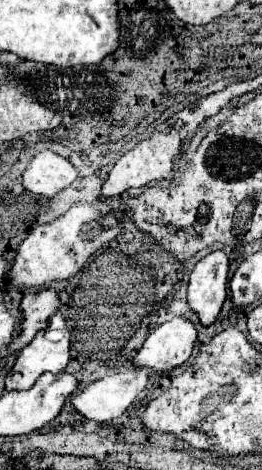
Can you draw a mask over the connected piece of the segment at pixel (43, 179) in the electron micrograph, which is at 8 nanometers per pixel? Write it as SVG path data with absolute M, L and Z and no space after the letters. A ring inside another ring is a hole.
M46 149L28 163L22 177L22 185L26 191L50 199L62 189L66 189L68 185L72 185L76 177L78 171L70 161Z

